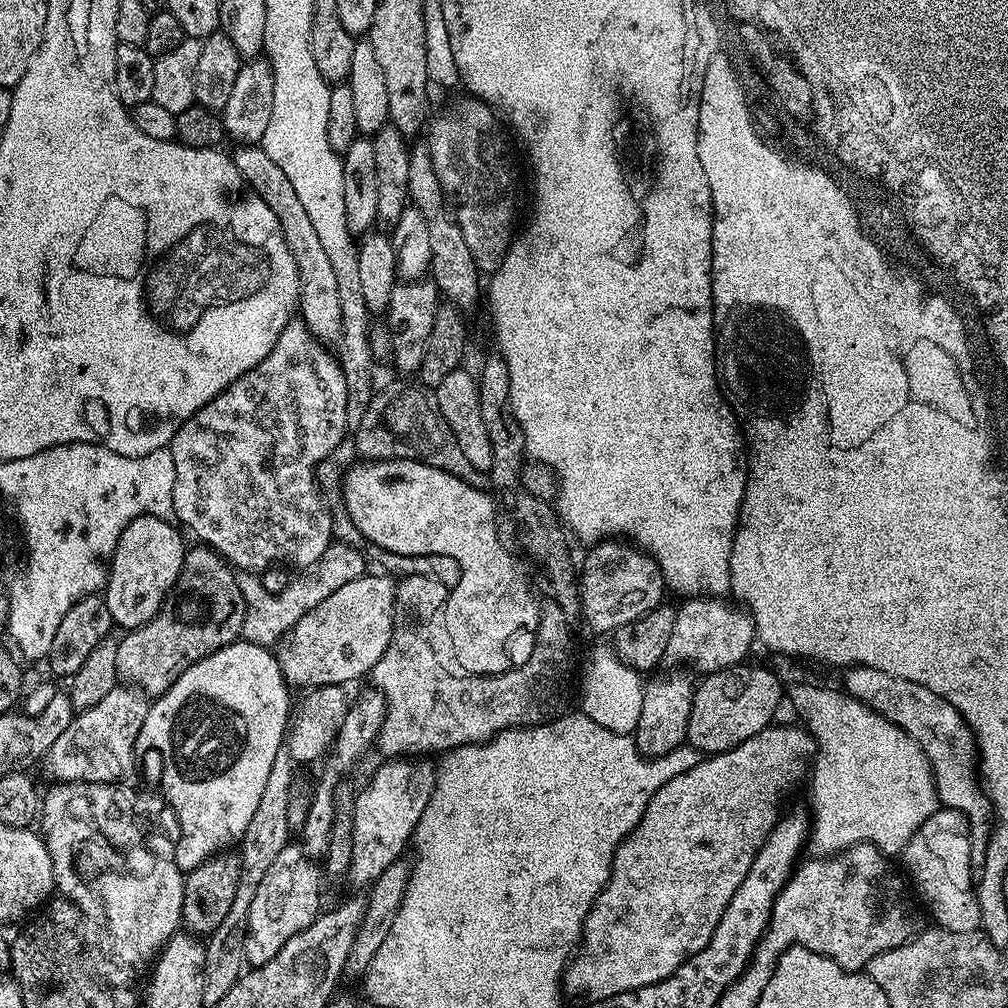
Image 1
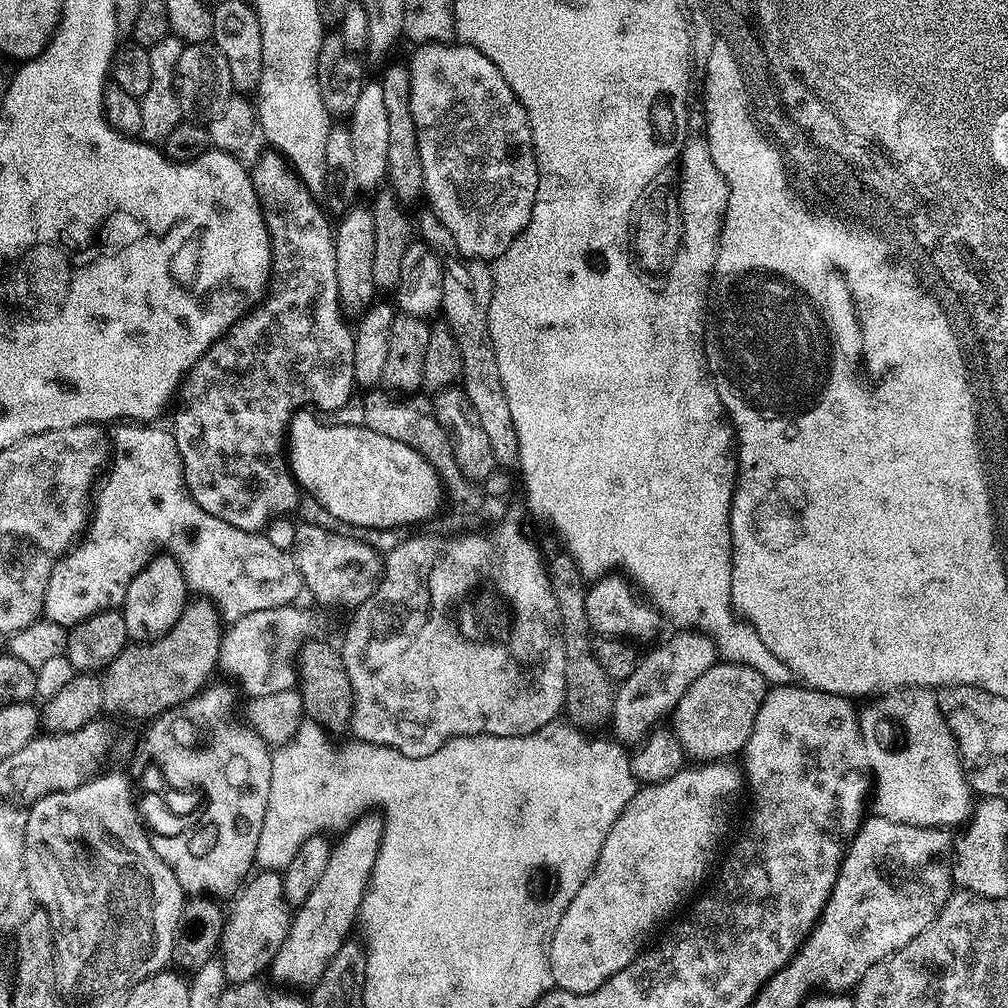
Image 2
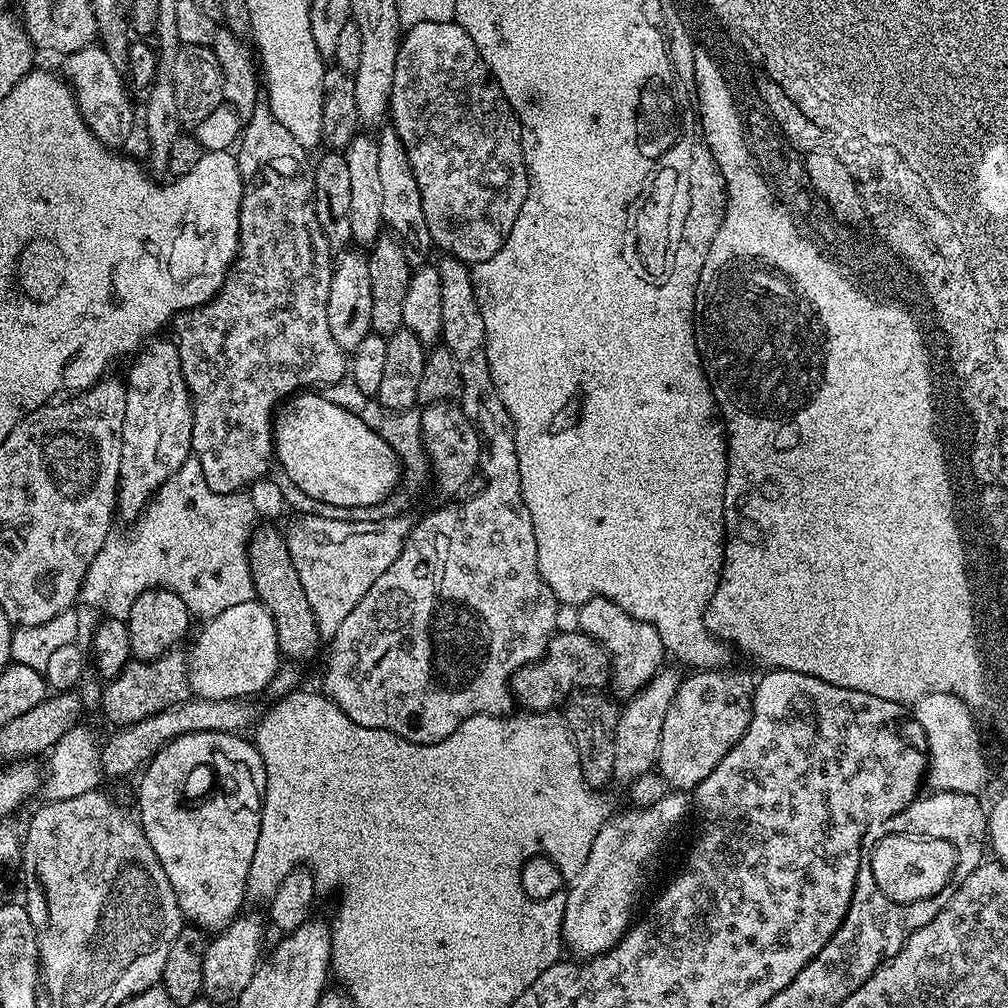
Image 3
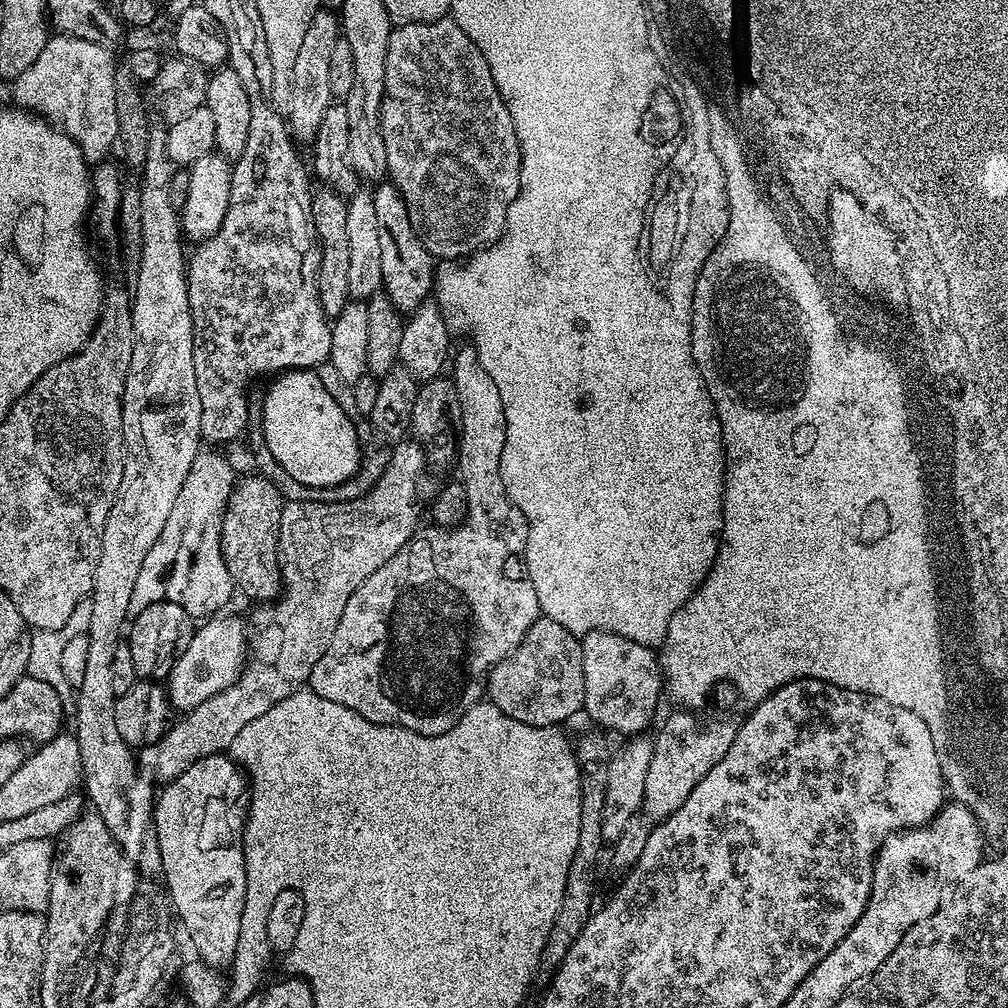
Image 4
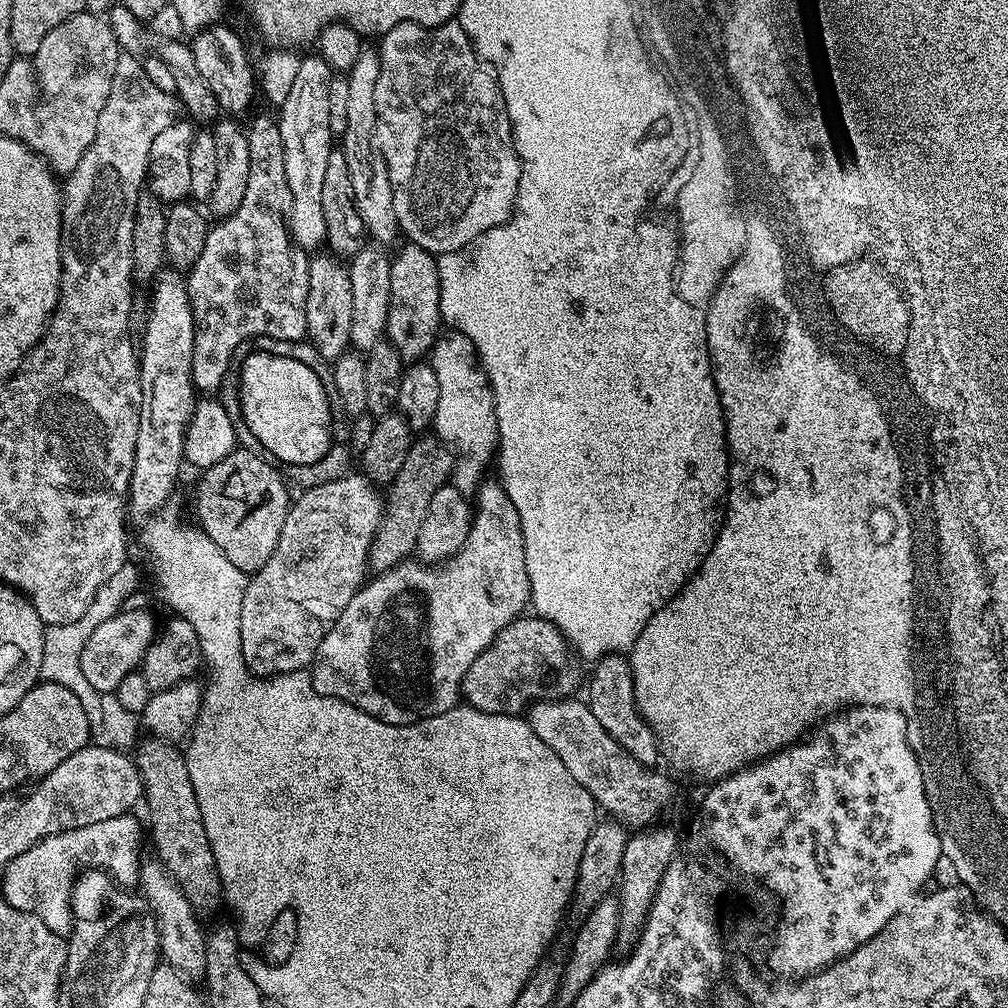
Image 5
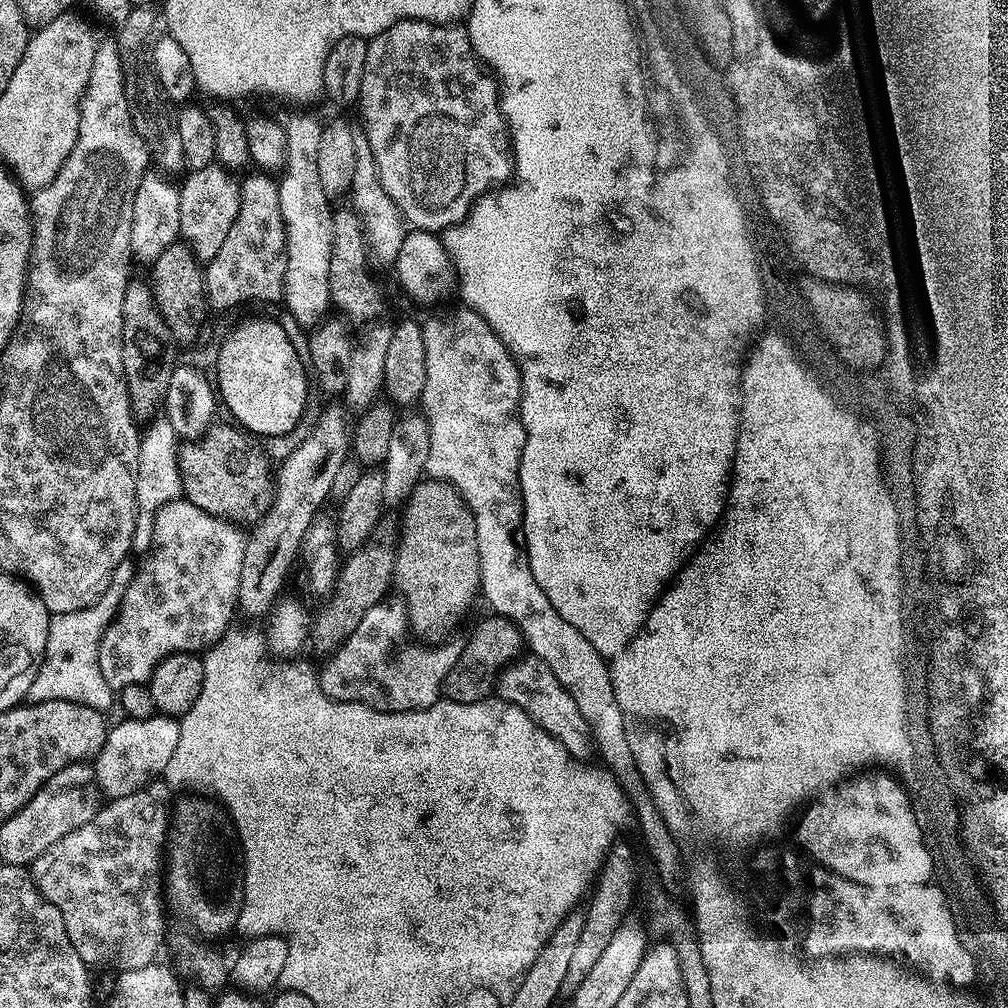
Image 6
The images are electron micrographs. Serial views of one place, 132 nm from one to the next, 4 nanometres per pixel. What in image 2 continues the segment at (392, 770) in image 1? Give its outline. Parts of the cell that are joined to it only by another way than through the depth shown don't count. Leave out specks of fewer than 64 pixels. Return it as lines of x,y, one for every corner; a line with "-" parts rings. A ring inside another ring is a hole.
380,814
359,816
354,823
349,824
347,828
339,833
340,841
335,841
332,844
330,859
326,870
322,874
322,879
316,883
314,890
310,890
310,895
307,896
306,902
302,902
295,909
292,925
286,934
286,942
282,942
278,954
274,954
270,969
270,976
273,976
273,978
271,977
273,981
281,982
288,986
296,986
292,984
312,986
317,980
322,978
327,963
330,962
334,954
338,953
338,948
342,946
345,940
349,939
351,932
348,931
354,926
357,927
362,898
366,894
369,884
372,883
372,871
374,870
374,864
378,862
380,839
383,834
384,817

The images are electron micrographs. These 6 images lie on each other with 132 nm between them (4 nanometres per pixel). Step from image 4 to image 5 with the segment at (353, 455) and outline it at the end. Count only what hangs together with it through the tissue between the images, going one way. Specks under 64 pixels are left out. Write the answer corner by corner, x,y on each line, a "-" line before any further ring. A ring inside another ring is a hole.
252,351
240,372
243,427
248,427
249,434
261,444
259,447
281,465
318,462
325,452
321,446
329,443
328,423
332,420
332,408
328,405
330,392
326,384
325,388
319,374
310,365
292,356

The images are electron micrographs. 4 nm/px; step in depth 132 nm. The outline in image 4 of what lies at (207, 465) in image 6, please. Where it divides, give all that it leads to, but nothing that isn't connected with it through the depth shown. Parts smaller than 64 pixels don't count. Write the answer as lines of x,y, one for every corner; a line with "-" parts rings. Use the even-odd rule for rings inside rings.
259,474
237,479
228,495
220,527
220,549
233,585
239,591
241,588
250,599
256,600
252,602
271,602
282,591
278,538
285,503
271,481

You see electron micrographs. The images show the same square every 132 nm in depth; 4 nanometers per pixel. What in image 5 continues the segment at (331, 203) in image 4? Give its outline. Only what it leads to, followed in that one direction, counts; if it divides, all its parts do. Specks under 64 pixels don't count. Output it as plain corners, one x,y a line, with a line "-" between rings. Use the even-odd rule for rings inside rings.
316,256
307,261
308,293
306,294
306,326
307,339
312,340
316,352
324,360
335,362
349,351
350,318
354,318
352,309
352,287
348,277
348,268
336,256

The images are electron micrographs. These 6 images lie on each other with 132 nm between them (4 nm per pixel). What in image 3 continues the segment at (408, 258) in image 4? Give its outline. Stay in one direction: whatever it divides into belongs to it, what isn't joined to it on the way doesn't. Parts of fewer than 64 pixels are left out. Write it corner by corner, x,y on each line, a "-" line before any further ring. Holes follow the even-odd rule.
384,126
379,132
376,145
378,146
378,183
382,185
384,228
395,236
413,257
424,256
428,251
433,251
434,245
430,238
430,226
426,226
426,214
422,214
422,194
418,190
418,182
414,178
410,158
395,128

